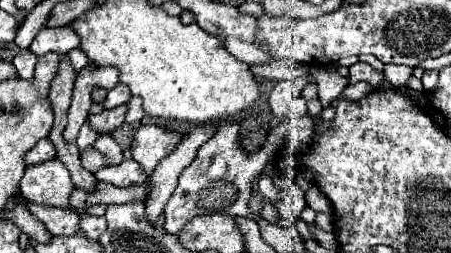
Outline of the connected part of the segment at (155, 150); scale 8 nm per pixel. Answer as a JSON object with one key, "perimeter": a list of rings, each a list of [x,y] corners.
{"perimeter":[[[144,125],[134,135],[134,145],[130,149],[130,157],[140,163],[146,175],[150,175],[156,165],[172,153],[172,149],[180,143],[182,135],[174,131],[166,131],[156,125]]]}

